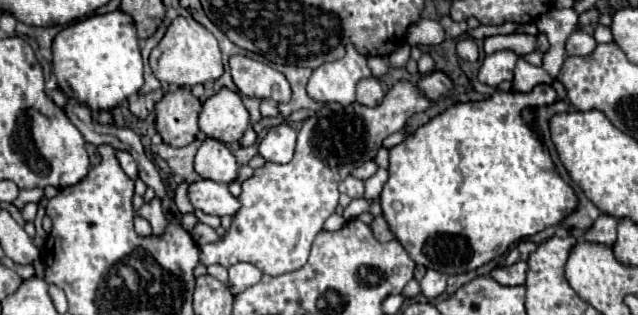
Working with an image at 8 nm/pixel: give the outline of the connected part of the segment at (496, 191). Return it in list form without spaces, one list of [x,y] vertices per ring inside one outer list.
[[[546,84],[536,86],[528,94],[496,90],[488,100],[450,106],[446,112],[420,126],[418,132],[408,136],[402,144],[390,148],[390,178],[382,188],[380,204],[386,222],[394,228],[400,244],[416,264],[444,270],[446,274],[476,270],[504,254],[514,242],[560,224],[578,208],[572,186],[556,174],[548,148],[520,116],[528,102],[554,100],[556,92]]]

